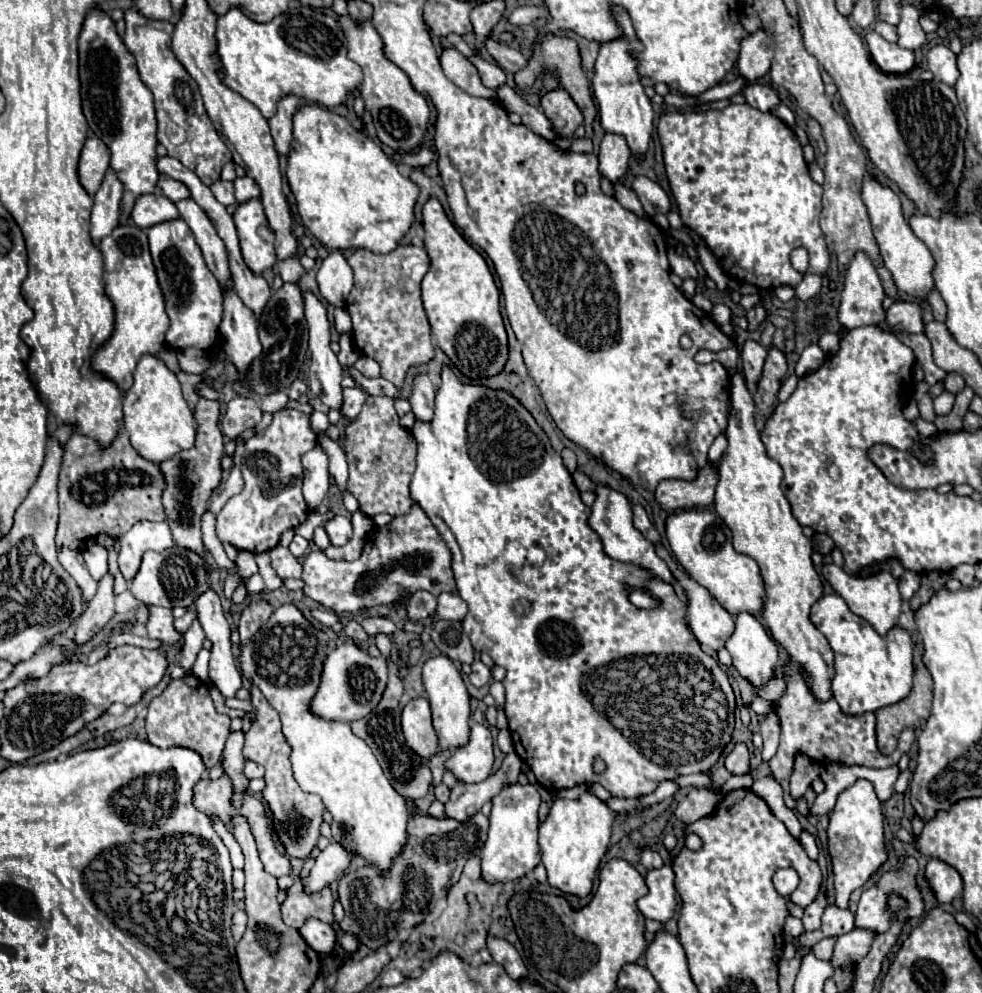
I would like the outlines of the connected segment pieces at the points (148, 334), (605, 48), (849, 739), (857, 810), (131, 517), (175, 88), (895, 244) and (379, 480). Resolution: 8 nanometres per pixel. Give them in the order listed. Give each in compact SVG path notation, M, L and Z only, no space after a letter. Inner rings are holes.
M120 224L114 232L100 242L100 252L104 256L104 284L106 294L116 308L116 328L112 338L96 350L92 358L92 368L112 378L120 390L132 386L134 368L142 354L156 354L164 348L164 334L170 326L166 316L166 304L162 300L162 288L158 284L156 268L148 250L146 232L134 224Z
M612 6L612 18L620 28L618 40L602 42L600 52L596 58L594 66L594 78L592 78L592 90L598 102L598 114L600 114L600 124L606 132L622 134L636 156L644 156L652 130L654 130L654 110L650 104L650 98L644 92L644 86L640 84L640 74L638 74L638 58L636 54L642 52L642 42L636 38L636 32L630 24L628 14L624 12L622 6Z
M784 662L778 668L778 676L786 682L786 690L774 702L774 710L780 716L782 734L780 734L778 752L770 760L770 770L772 770L772 776L784 786L784 794L786 794L784 802L790 809L794 809L799 802L799 799L793 799L790 795L790 774L793 771L796 752L808 754L814 760L860 764L860 766L868 766L868 768L886 768L886 766L898 764L898 758L901 758L903 753L908 753L915 741L914 730L906 728L900 734L897 748L892 752L892 756L884 756L884 754L880 754L880 750L876 746L872 712L864 712L862 716L846 716L846 712L842 712L842 708L838 708L836 700L828 700L822 704L816 702L808 690L804 678L800 678L798 672L788 662Z
M856 780L850 788L842 790L828 824L828 852L832 858L836 906L846 910L850 892L864 886L870 876L888 860L884 844L884 804L878 800L872 782Z
M124 428L104 450L100 450L92 438L72 434L64 446L58 478L60 520L56 544L72 550L86 550L92 544L106 546L109 550L108 571L114 576L114 594L122 594L128 590L128 582L118 572L118 554L112 550L112 544L140 520L164 520L164 508L160 502L162 490L164 476L160 468L150 460L142 460L142 456L134 452Z
M128 10L124 20L126 20L124 44L134 54L136 62L138 62L138 72L140 72L142 82L154 94L156 118L158 118L158 142L168 150L170 156L178 158L186 168L196 172L196 176L206 186L214 184L216 180L220 180L222 166L226 162L230 162L232 156L206 114L198 84L184 70L184 66L176 60L176 56L170 48L170 36L172 36L174 24L144 18L138 10ZM176 134L178 136L184 134L182 144L172 142L172 136L176 136Z
M866 172L864 180L862 180L862 202L864 202L868 218L872 222L872 232L878 242L880 258L884 262L884 268L892 274L896 288L906 292L912 298L924 300L928 290L934 286L934 282L932 282L934 258L932 258L930 250L926 248L926 244L918 240L914 230L908 226L906 218L902 216L900 198L896 196L896 192L892 188L880 184L876 180L876 176Z
M368 396L360 416L348 424L344 436L344 450L350 466L350 478L346 490L360 502L360 510L366 516L388 512L390 516L402 516L410 512L412 500L408 484L412 480L416 462L416 440L412 432L398 424L394 400L388 396Z

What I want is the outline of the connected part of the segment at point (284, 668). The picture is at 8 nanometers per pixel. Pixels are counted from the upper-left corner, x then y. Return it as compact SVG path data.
M292 602L278 606L250 644L240 646L242 676L258 686L270 706L280 714L282 732L292 748L294 778L304 792L318 794L334 816L334 840L354 848L370 864L388 870L392 858L406 842L408 806L386 780L370 746L350 732L350 724L322 720L310 712L310 700L322 680L322 664L328 656L330 638L314 628Z

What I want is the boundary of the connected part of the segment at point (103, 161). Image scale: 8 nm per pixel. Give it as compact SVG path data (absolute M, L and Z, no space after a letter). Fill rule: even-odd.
M96 136L88 138L82 148L82 154L80 154L78 176L80 176L80 184L86 188L86 192L90 196L94 196L96 190L100 188L108 162L110 162L110 156L108 156L106 144L102 140L98 140Z

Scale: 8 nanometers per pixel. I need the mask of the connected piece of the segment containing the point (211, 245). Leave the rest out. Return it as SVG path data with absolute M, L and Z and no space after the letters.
M192 198L178 200L176 208L178 208L180 216L186 220L186 224L190 226L190 230L196 238L196 244L200 246L204 260L206 260L208 268L212 270L212 274L218 278L218 282L222 286L230 284L230 268L228 268L226 248L224 248L224 242L220 240L220 236L216 234L216 228L212 226L206 212Z

